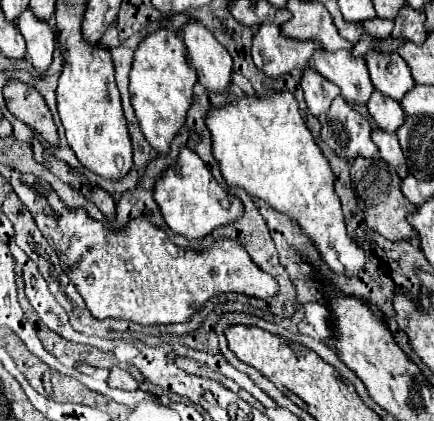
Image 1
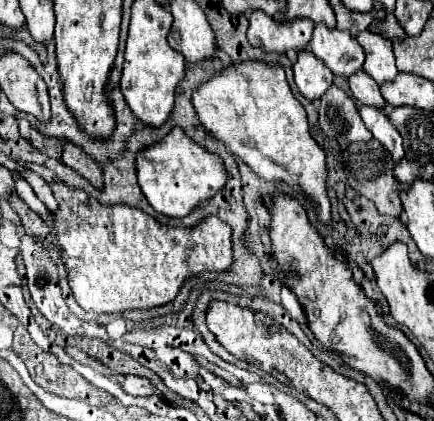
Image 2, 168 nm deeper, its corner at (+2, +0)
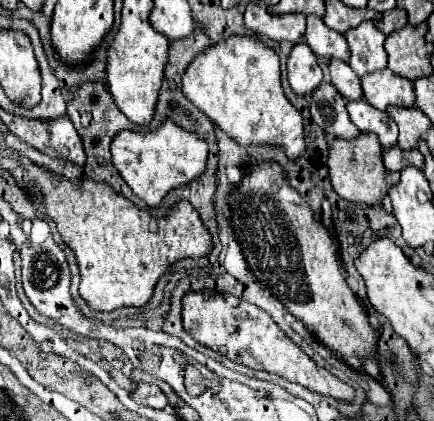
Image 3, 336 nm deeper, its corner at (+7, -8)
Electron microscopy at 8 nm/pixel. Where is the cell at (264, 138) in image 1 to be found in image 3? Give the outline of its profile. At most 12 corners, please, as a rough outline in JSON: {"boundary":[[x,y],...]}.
{"boundary":[[233,34],[185,68],[183,94],[241,146],[305,152],[279,56]]}

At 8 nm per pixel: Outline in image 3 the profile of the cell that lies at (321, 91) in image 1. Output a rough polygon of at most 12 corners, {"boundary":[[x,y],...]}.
{"boundary":[[305,42],[287,58],[291,90],[309,96],[323,72]]}

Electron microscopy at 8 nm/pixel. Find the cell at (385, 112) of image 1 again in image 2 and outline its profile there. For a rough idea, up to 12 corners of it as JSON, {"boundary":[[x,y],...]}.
{"boundary":[[366,72],[350,76],[354,98],[360,104],[386,110],[380,86]]}

